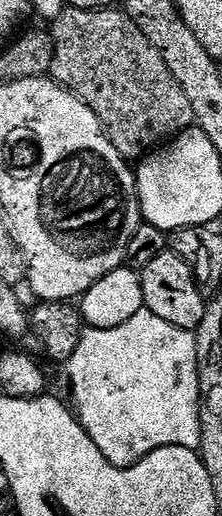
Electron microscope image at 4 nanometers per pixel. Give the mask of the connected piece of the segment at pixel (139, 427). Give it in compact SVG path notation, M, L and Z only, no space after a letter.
M145 307L128 323L120 323L120 327L108 327L107 329L87 328L83 332L80 343L76 343L76 351L71 355L68 368L70 368L70 393L74 396L73 408L76 410L76 416L80 424L86 429L86 434L100 447L104 459L112 463L118 469L126 469L134 465L140 459L144 459L152 451L160 447L175 445L185 449L200 450L200 415L198 414L198 360L196 359L196 343L194 342L194 333L188 329L172 327L172 323L164 323L164 319L152 315Z

